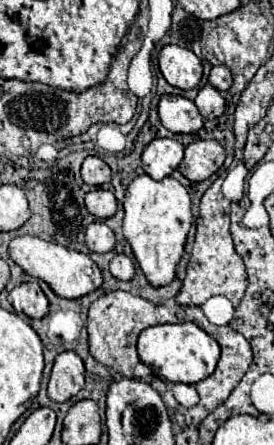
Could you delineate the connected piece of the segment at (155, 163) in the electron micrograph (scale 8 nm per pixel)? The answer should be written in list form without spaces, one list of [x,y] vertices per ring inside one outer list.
[[[155,138],[147,144],[141,158],[141,168],[153,180],[171,176],[183,160],[183,146],[173,138]]]

